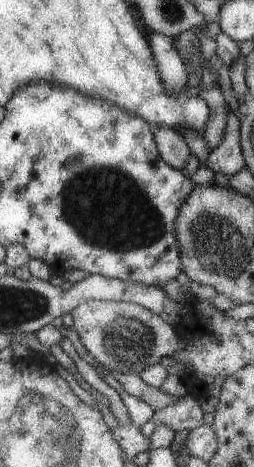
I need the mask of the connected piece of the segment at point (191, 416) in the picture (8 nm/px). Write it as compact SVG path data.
M184 395L177 405L168 405L163 409L154 410L149 424L149 430L156 429L160 425L167 425L175 433L179 430L192 430L203 424L203 412L201 406L193 397Z

